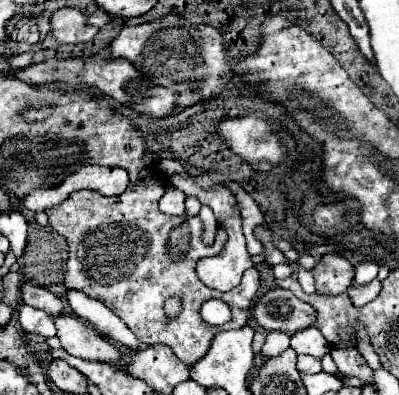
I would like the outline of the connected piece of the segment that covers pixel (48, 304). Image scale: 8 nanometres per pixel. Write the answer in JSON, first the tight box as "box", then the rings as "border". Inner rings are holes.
{"box":[22,283,64,317],"border":[[[24,283],[22,285],[22,301],[34,309],[40,309],[52,317],[56,315],[62,315],[64,313],[64,307],[62,307],[62,301],[50,293],[48,289],[44,287],[36,287],[36,285],[30,285],[30,283]]]}

